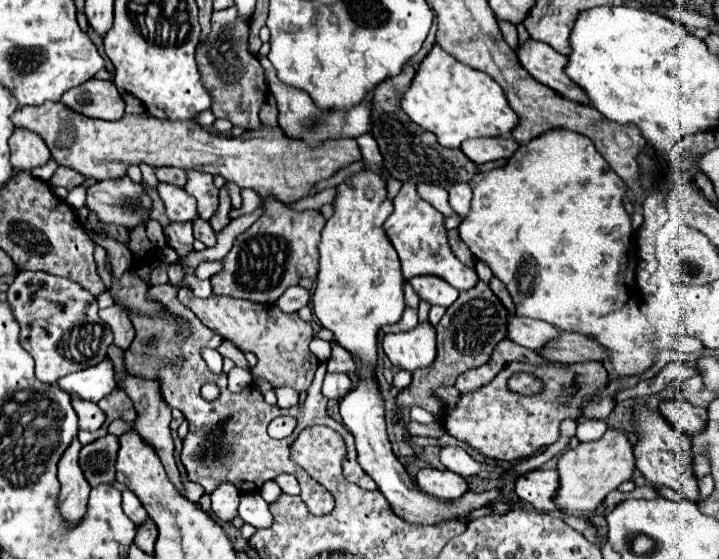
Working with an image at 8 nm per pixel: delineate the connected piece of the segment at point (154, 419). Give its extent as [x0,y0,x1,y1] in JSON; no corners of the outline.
[109,346,183,490]

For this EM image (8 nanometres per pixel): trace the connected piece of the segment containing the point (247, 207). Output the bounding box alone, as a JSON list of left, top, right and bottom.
[230,189,261,220]

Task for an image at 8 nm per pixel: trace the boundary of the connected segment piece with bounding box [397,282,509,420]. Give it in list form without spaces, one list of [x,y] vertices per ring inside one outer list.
[[[479,282],[475,288],[463,290],[459,298],[447,308],[443,320],[435,326],[437,328],[435,362],[413,374],[411,386],[399,392],[397,406],[405,402],[409,402],[409,406],[425,406],[425,410],[431,412],[435,420],[441,420],[441,408],[435,390],[441,386],[453,386],[459,374],[483,366],[491,358],[497,342],[501,342],[507,336],[507,318],[509,318],[507,308],[501,304],[501,300],[493,294],[493,290],[487,284]]]

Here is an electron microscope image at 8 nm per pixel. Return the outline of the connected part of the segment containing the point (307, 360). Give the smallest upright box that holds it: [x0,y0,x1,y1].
[177,288,319,392]

